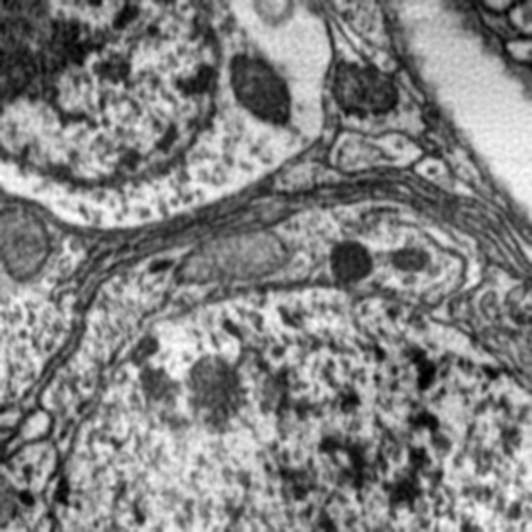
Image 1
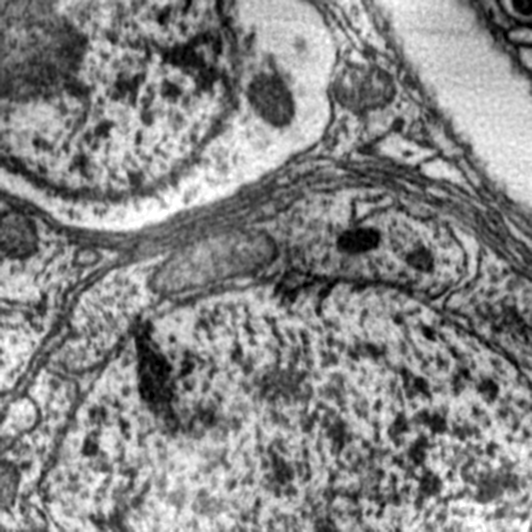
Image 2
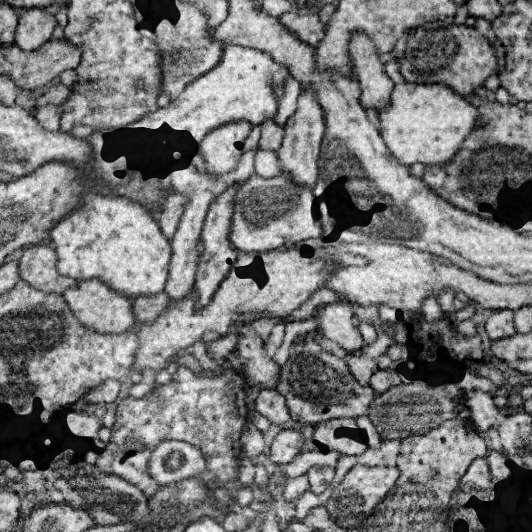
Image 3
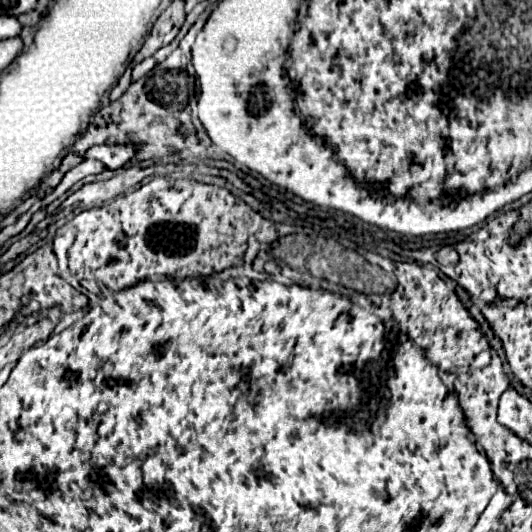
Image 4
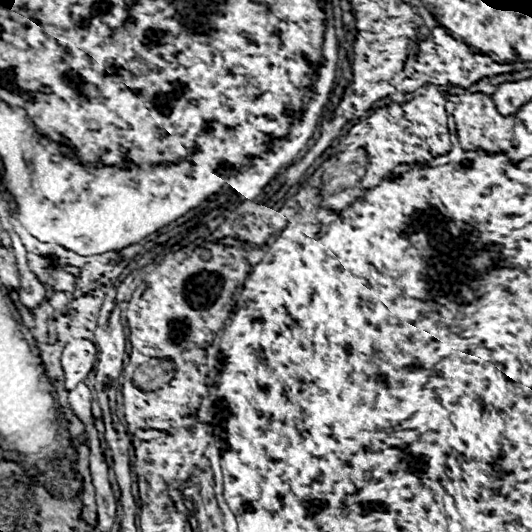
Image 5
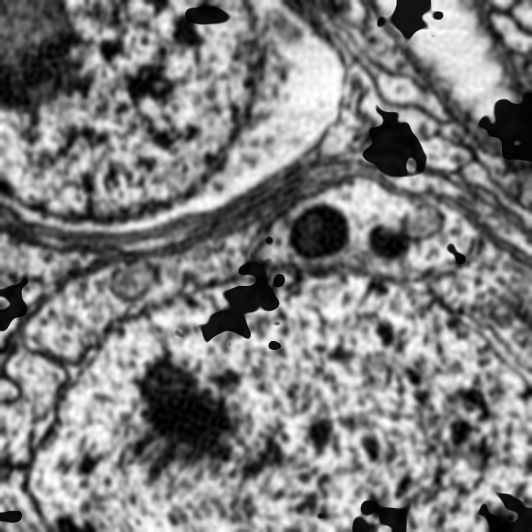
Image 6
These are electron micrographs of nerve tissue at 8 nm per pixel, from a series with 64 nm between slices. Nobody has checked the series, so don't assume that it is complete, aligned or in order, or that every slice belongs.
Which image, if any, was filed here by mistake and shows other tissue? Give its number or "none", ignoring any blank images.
3

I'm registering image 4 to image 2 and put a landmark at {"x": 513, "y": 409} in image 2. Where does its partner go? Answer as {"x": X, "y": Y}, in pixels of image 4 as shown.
{"x": 18, "y": 409}

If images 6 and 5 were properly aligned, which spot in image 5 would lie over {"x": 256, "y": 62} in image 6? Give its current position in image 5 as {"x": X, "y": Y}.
{"x": 73, "y": 158}

